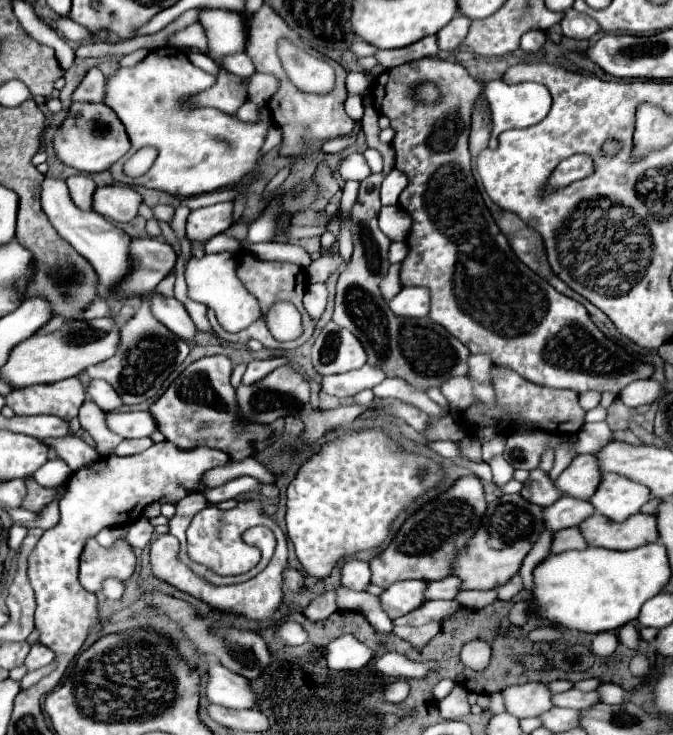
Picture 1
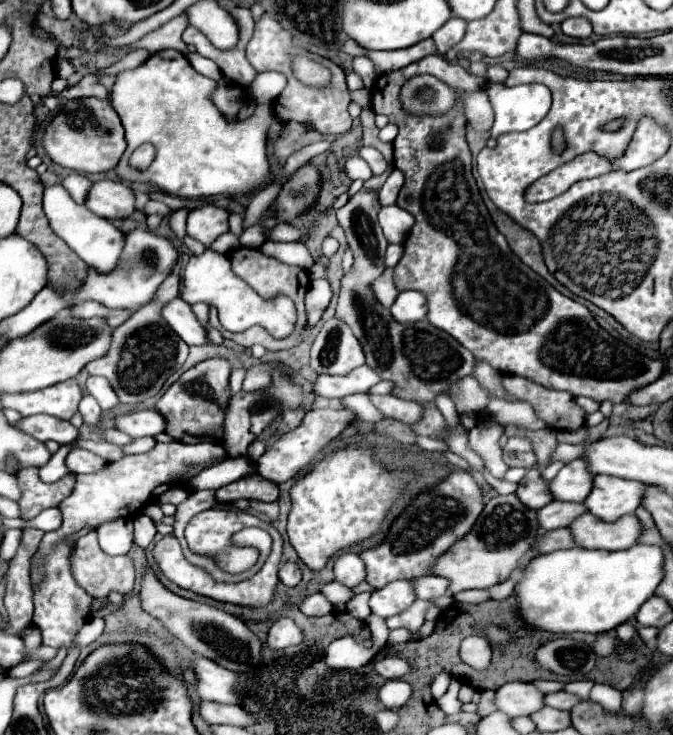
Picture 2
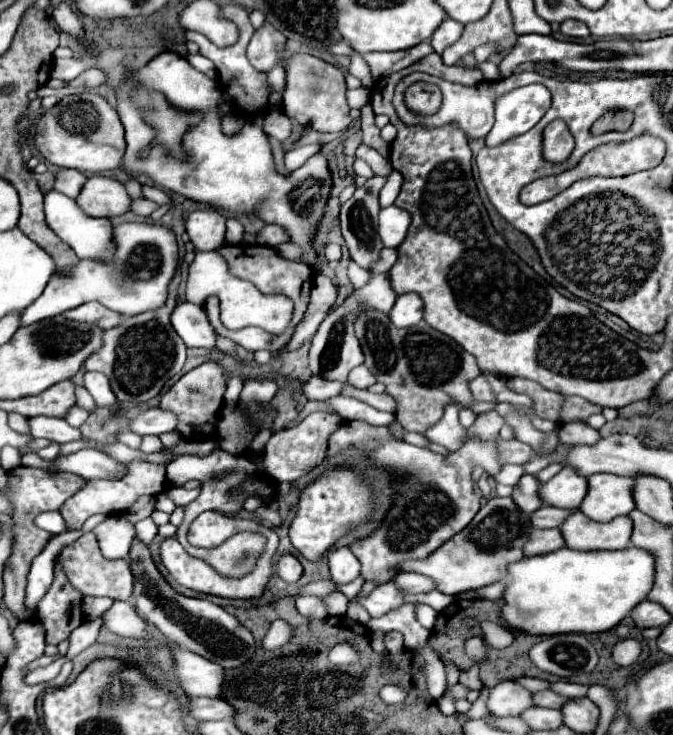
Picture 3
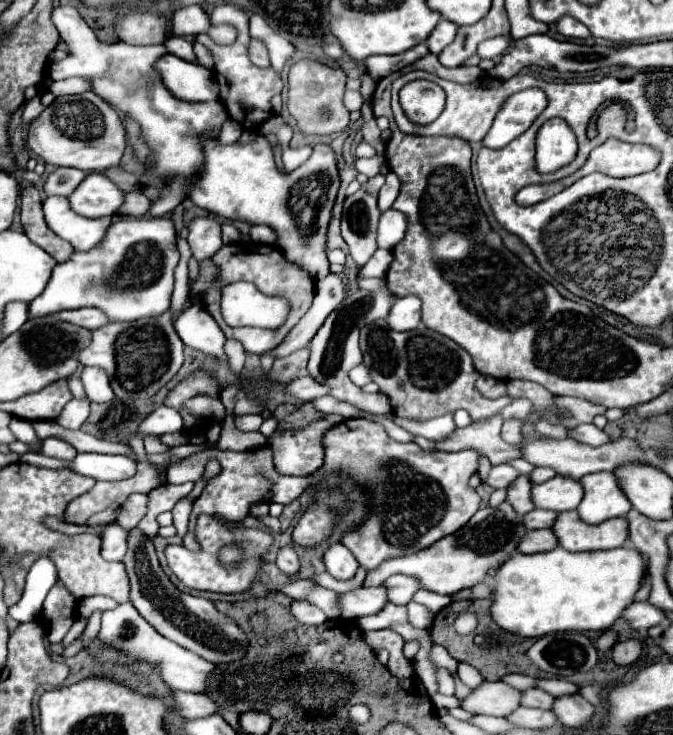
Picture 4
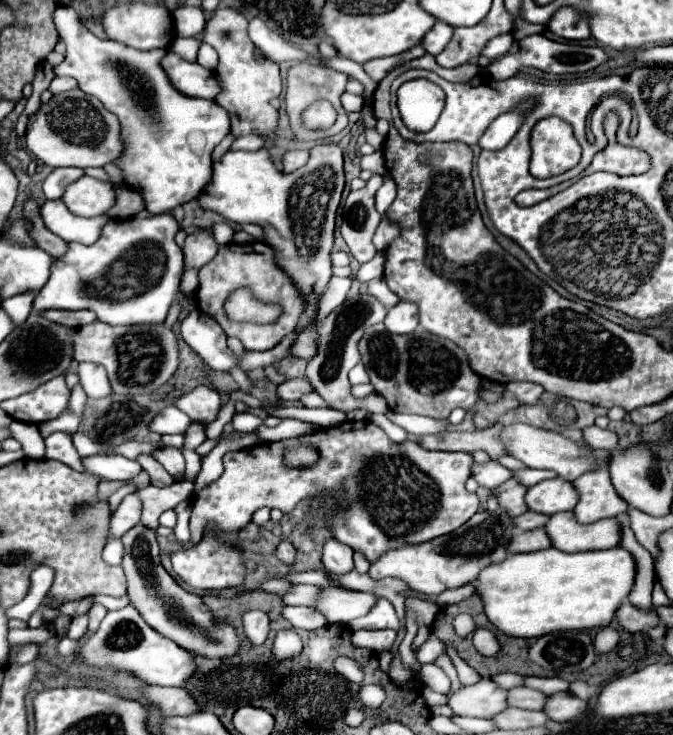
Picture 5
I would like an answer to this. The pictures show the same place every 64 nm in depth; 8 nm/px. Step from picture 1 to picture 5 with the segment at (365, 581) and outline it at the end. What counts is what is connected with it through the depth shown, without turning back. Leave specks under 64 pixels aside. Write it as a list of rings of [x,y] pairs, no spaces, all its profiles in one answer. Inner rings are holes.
[[[332,538],[332,540],[328,540],[324,544],[324,554],[322,554],[324,568],[330,574],[336,574],[336,576],[348,574],[348,572],[354,570],[352,554],[354,554],[354,550],[350,550],[346,544],[342,544],[336,538]]]

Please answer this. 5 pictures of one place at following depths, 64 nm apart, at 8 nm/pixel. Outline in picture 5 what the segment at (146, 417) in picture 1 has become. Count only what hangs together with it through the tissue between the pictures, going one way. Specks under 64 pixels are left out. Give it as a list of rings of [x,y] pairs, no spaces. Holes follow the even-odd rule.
[[[166,406],[152,418],[148,428],[158,434],[184,434],[190,424],[192,420],[182,410],[176,406]]]

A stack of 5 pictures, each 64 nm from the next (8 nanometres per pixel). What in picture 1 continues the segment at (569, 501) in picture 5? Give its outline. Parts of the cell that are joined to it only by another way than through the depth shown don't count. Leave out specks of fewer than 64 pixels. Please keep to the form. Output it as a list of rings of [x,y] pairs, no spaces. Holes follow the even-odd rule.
[[[578,454],[572,464],[558,476],[556,486],[574,498],[588,500],[602,480],[602,470],[598,466],[598,458],[594,454]]]

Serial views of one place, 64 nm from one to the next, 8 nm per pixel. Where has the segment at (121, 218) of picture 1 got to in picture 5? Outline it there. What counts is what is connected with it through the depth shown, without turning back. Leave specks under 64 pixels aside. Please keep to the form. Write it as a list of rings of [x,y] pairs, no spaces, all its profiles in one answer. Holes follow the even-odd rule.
[[[82,176],[74,186],[66,188],[66,194],[62,196],[68,210],[78,216],[102,216],[114,206],[116,192],[110,182],[102,182],[90,176]]]

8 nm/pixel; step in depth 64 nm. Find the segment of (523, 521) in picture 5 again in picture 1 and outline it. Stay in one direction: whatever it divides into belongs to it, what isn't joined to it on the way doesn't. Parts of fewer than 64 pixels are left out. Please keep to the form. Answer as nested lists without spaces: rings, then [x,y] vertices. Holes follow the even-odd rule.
[[[562,496],[558,502],[546,508],[546,528],[562,530],[570,526],[578,526],[586,518],[594,514],[594,506],[588,500],[580,500],[574,496]]]

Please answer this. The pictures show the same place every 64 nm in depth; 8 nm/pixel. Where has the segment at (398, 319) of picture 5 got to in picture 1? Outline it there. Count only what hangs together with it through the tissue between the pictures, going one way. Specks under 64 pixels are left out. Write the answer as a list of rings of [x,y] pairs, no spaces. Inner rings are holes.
[[[424,286],[402,288],[398,296],[390,300],[390,310],[404,318],[422,318],[430,310],[430,290]]]

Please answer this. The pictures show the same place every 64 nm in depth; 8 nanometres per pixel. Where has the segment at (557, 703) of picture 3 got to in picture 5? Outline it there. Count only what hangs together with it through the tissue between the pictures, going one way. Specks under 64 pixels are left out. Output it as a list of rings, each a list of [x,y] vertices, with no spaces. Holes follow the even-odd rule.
[[[526,686],[510,690],[510,706],[516,706],[516,708],[542,710],[546,700],[548,700],[546,694],[542,694],[538,690],[532,690],[532,688],[526,688]]]

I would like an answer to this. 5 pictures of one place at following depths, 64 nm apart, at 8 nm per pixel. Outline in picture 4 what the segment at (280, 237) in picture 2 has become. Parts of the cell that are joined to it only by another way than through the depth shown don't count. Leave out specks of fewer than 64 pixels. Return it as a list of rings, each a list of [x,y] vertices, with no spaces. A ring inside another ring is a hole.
[[[252,226],[252,232],[250,232],[250,238],[254,242],[260,242],[260,244],[276,244],[278,236],[276,232],[270,228],[270,226]]]

